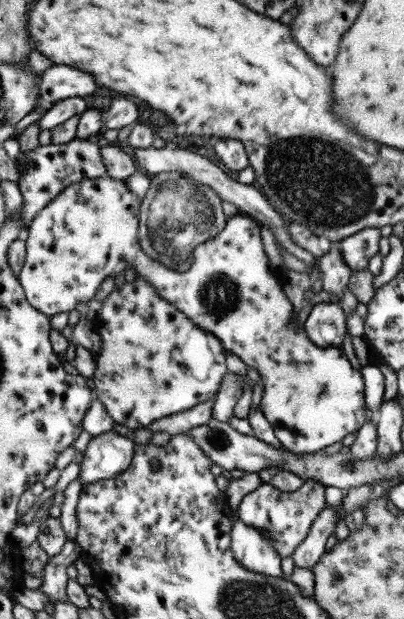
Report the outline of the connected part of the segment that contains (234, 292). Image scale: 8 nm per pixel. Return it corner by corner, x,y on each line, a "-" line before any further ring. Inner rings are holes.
110,176
84,179
65,188
46,208
43,208
28,228
29,237
26,240
26,264
22,273
19,274
19,279
26,291
28,302
31,302
37,309
40,309
40,312
43,312
51,318
62,313
68,314
68,312
76,310
75,305
78,306
78,304
82,304
82,302
90,302
92,298
96,296
96,292
98,292
100,284
104,282
104,278
108,278
108,276
113,278
116,274
123,274
128,268
131,268
136,273
136,276
150,281
157,288
160,296
163,296
166,300
175,304
182,312
185,312
191,317
200,328
215,334
222,341
227,352
237,354
247,366
252,366
252,368
257,370
266,390
264,391
259,408
261,408
263,415
272,423
275,435
278,437
278,440
281,440
283,448
287,448
296,454
323,452
324,448
328,448
328,446
332,446
332,444
344,440
349,434
357,433
364,424
368,422
368,418
366,418
367,400
364,400
365,378
362,376
362,372
358,372
358,370
352,366
352,362
348,360
348,356
346,356
346,352
344,352
342,347
317,345
308,336
304,324
302,327
298,326
298,320
296,320
296,315
294,315
294,304
290,302
290,298
284,293
284,282
282,283
279,274
271,270
268,266
268,258
266,257
266,250
264,250
264,242
262,242
262,230
260,230
261,223
248,214
238,213
227,220
227,225
223,231
220,231
220,234
217,234
213,239
199,244
198,248
196,248
196,254
190,252
192,256
187,255
186,263
188,264
188,268
185,271
183,264
181,264
181,256
178,256
178,254
175,254
174,259
172,258
172,262
168,262
168,266
166,266
164,262
160,262
160,258
164,256
162,250
160,250
160,248
156,250
156,248
152,246
154,242
150,240
150,233
146,227
148,207
153,201
157,190
160,189
160,184
165,183
165,181
158,181
157,178
154,178
154,180
155,182
152,182
150,179
150,190
148,190
148,194
146,194
144,198
139,198
137,194
134,194
131,189
127,187
124,180
115,179
-
144,244
150,244
148,252
146,252

